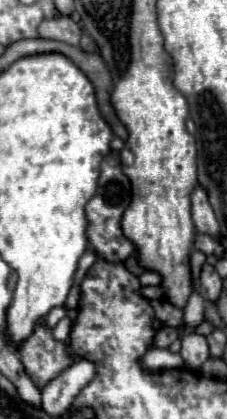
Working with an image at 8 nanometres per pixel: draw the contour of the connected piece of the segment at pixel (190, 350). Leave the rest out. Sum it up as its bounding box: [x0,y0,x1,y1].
[180,334,210,372]

